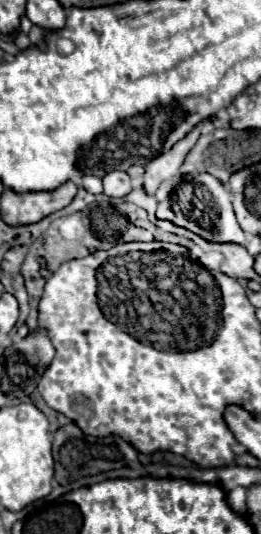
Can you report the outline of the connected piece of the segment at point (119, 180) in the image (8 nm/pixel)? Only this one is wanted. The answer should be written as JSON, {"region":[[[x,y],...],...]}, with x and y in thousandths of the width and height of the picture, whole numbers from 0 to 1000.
{"region":[[[433,318],[418,326],[395,330],[395,363],[410,367],[433,367],[433,371],[471,371],[502,360],[510,352],[510,341],[494,333],[487,322],[456,322],[456,318]]]}

